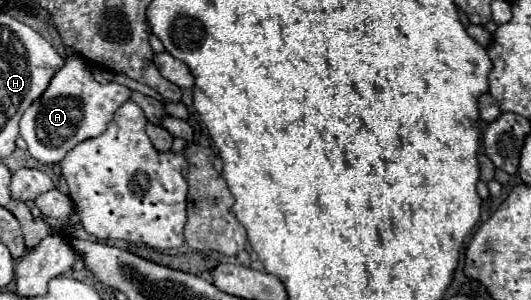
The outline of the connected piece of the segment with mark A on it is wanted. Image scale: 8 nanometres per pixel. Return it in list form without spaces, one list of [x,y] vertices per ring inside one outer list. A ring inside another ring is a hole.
[[[67,56],[65,66],[51,78],[43,96],[39,96],[21,118],[21,136],[27,142],[29,154],[41,164],[61,162],[73,146],[103,134],[115,110],[127,102],[129,96],[131,90],[117,82],[99,84],[87,70],[83,58]]]

